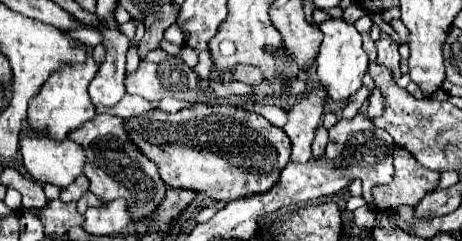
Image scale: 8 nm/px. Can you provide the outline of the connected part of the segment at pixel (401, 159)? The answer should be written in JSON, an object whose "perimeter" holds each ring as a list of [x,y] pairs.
{"perimeter":[[[402,148],[394,150],[394,168],[396,172],[390,184],[372,188],[376,212],[390,214],[394,208],[404,204],[416,208],[418,202],[440,182],[438,172],[426,170],[410,152]]]}

